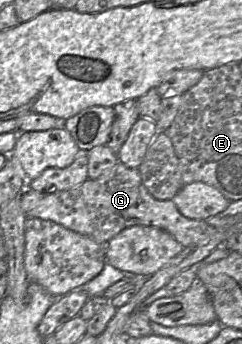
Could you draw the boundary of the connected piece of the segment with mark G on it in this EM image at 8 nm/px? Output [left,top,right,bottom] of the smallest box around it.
[21,162,217,247]

